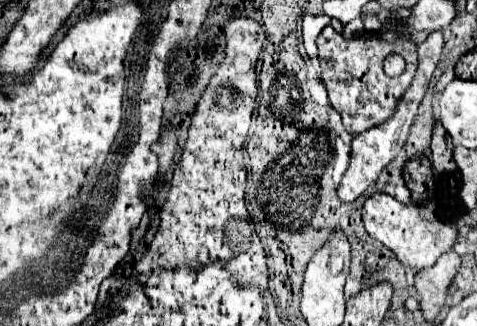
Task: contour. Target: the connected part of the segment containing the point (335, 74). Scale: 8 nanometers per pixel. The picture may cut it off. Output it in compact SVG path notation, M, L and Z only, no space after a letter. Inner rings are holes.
M326 26L316 38L316 46L322 66L322 82L328 88L330 104L342 116L342 124L346 132L358 134L392 116L402 92L406 92L416 72L418 46L414 42L406 38L386 42L380 34L360 34L354 38L344 38L342 34L334 32L332 26ZM390 54L400 54L406 60L404 72L396 78L386 76L382 70L382 62Z

